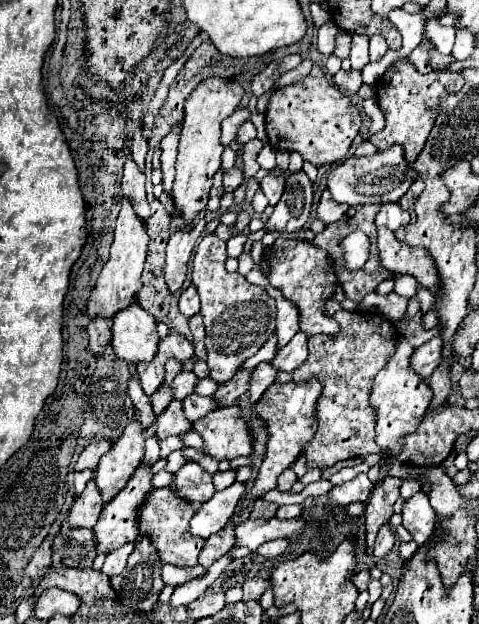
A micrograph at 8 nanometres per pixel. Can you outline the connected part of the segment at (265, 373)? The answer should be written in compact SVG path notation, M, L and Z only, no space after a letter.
M260 363L260 365L252 371L252 375L254 375L254 379L252 379L252 383L250 383L248 395L250 395L250 403L258 403L260 397L264 395L264 391L276 381L278 369L274 369L274 365L270 365L270 363Z

